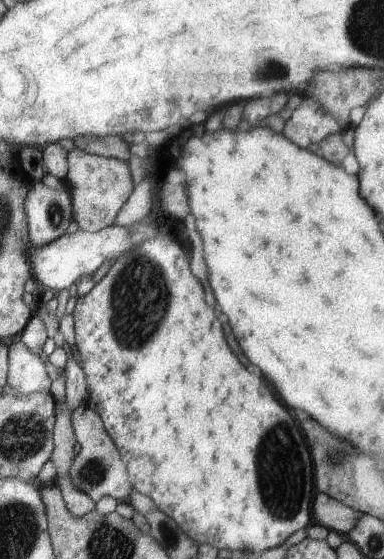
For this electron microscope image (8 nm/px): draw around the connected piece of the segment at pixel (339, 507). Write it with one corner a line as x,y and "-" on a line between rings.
320,492
317,493
315,504
312,505
312,516
316,517
316,523
326,527
326,530
342,535
350,532
358,523
360,515
361,512
348,508

